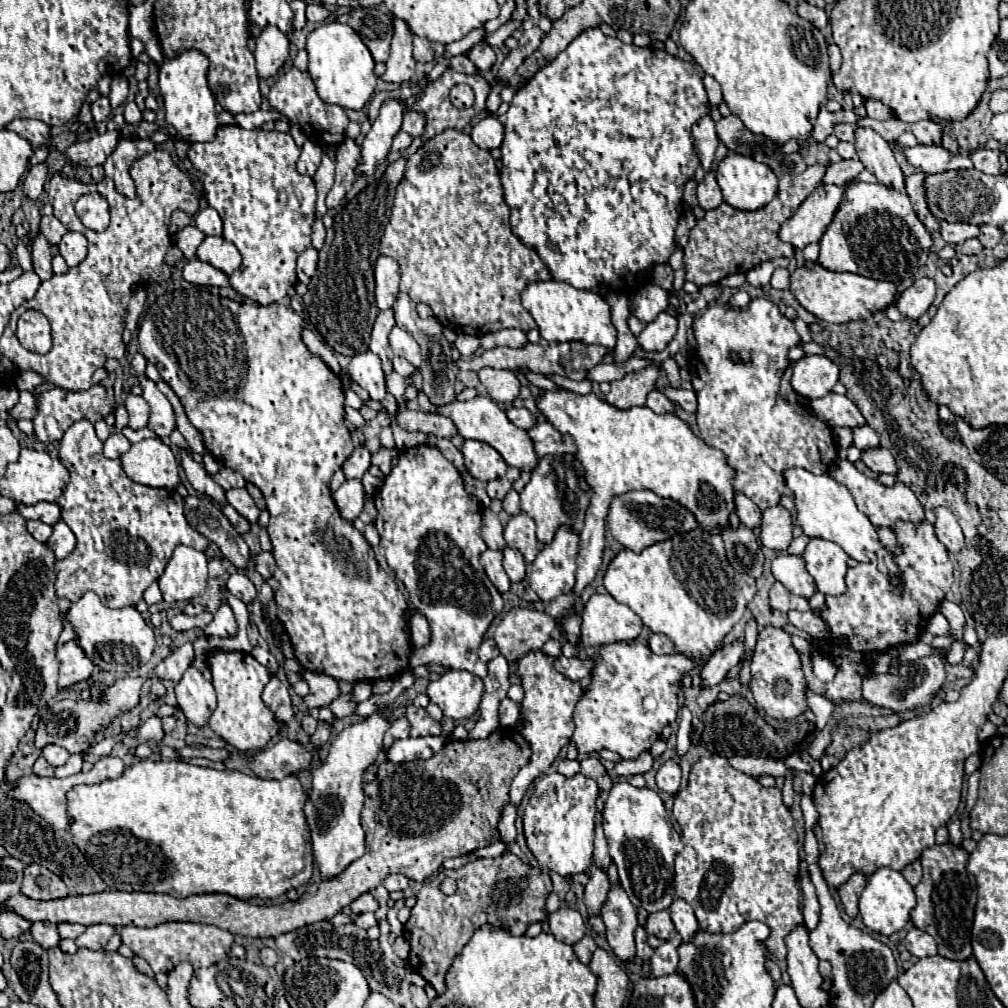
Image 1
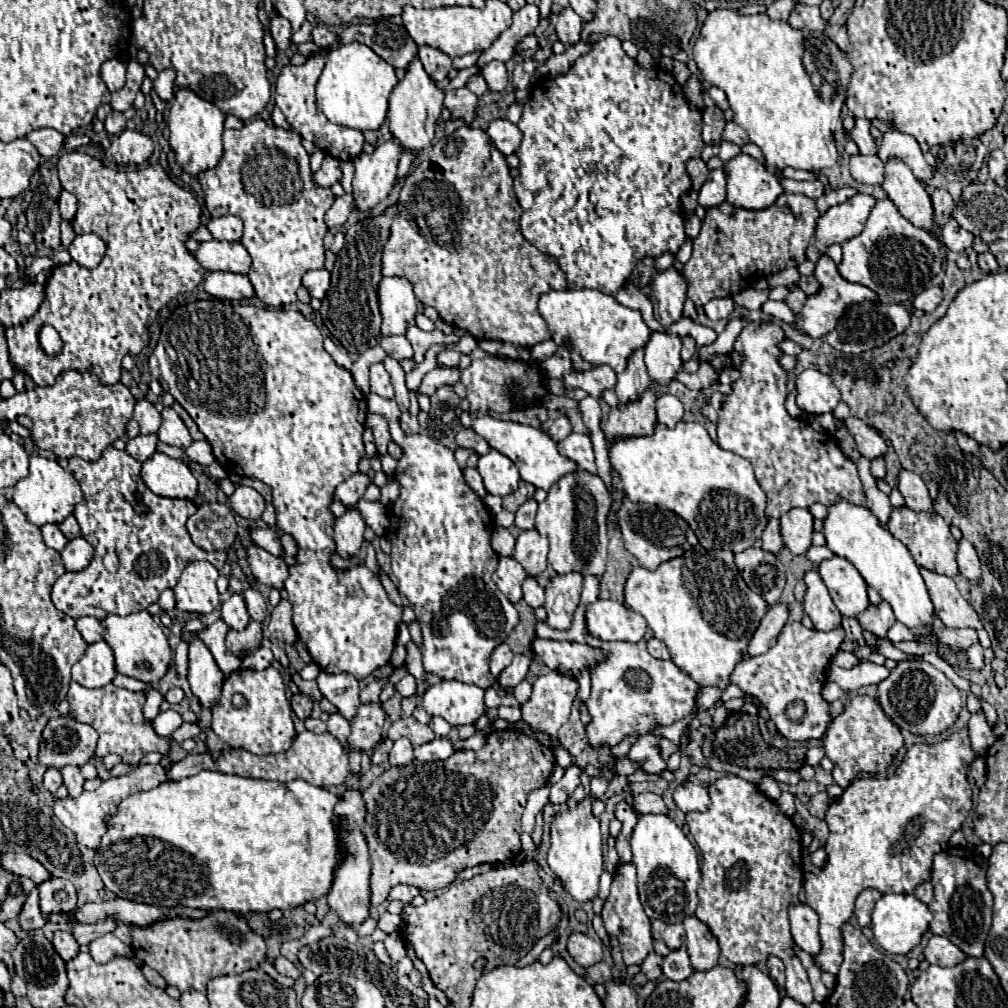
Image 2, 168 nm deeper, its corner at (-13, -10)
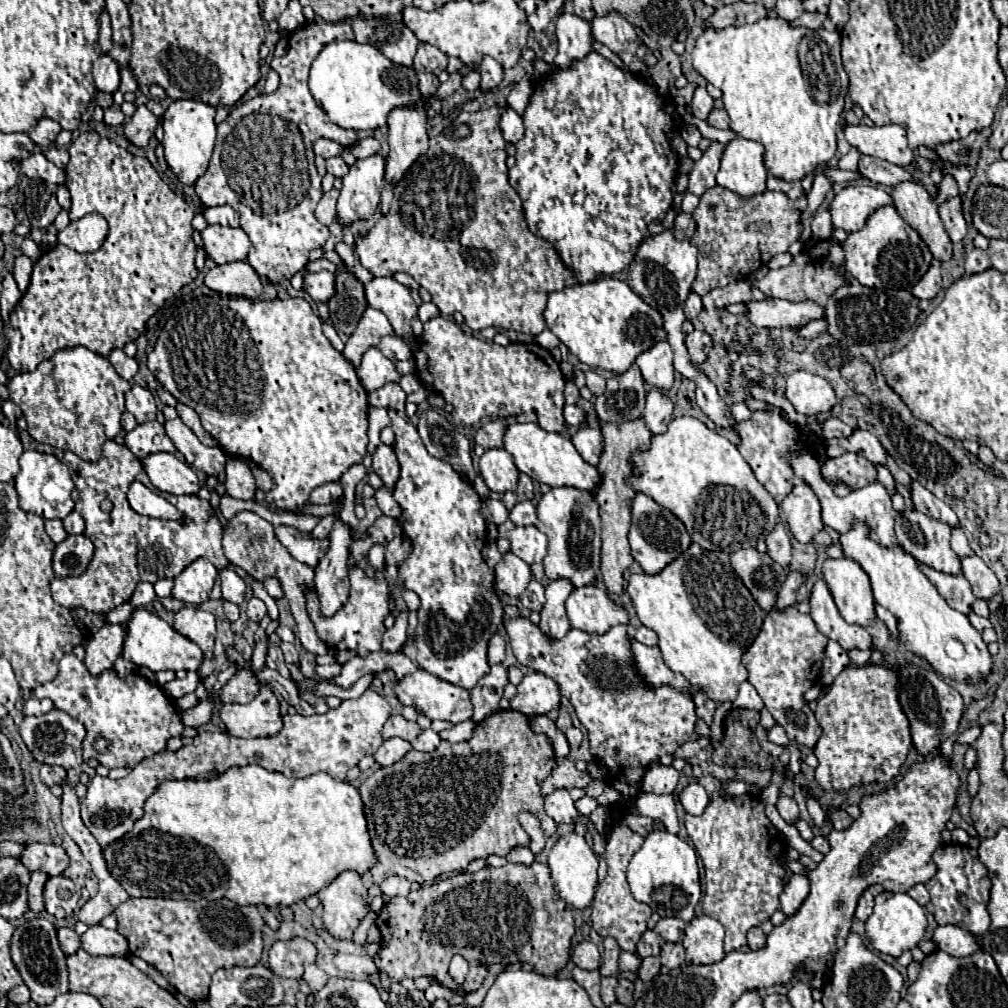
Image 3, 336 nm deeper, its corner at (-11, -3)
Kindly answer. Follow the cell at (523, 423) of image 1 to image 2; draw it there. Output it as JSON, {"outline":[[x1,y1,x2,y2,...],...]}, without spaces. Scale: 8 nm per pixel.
{"outline":[[561,415,561,417,557,417,557,419,549,419,543,427,541,427,545,433,549,433,555,441,563,441,569,433,571,433,571,429,573,429,573,425,571,425,571,421,569,421,569,417,567,415]]}

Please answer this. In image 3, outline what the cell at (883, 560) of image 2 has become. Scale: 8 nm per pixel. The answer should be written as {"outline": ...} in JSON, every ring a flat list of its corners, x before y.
{"outline":[[859,520,857,524,851,524,845,534,841,534,839,544,843,548,843,554,847,558,853,558,871,578,875,602,897,616,899,640,907,650,925,658,939,674,955,680,979,682,985,674,989,674,993,662,981,634,969,624,965,614,953,610,939,596,937,588,929,584,929,578,917,568,917,560,909,552,905,552,899,544,895,544,893,548,877,544,875,540,871,540,869,524]]}

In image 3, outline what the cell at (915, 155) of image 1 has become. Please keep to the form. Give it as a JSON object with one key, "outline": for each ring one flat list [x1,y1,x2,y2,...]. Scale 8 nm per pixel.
{"outline":[[865,124,845,126,845,138,861,154,893,162,901,168,909,166,915,156,915,150,909,148,905,128,897,124,873,126,873,128]]}

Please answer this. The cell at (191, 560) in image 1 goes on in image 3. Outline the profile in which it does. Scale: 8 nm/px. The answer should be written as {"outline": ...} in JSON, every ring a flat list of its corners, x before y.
{"outline":[[197,558,175,578,173,598,195,606,207,602,217,576,219,572,209,560]]}

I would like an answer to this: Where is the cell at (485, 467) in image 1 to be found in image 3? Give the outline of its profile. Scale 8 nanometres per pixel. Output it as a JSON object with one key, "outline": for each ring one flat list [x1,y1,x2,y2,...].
{"outline":[[503,448,485,450,485,454,479,460,479,470,489,490,501,494,509,490,517,490,519,470,513,462,513,456,507,450]]}

